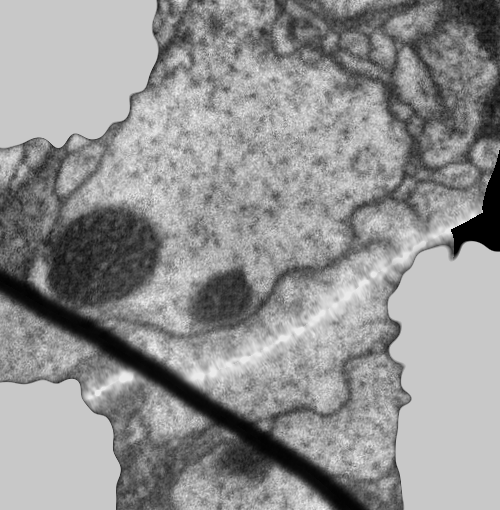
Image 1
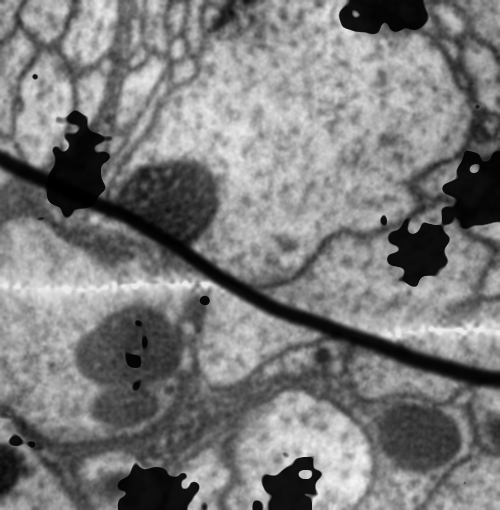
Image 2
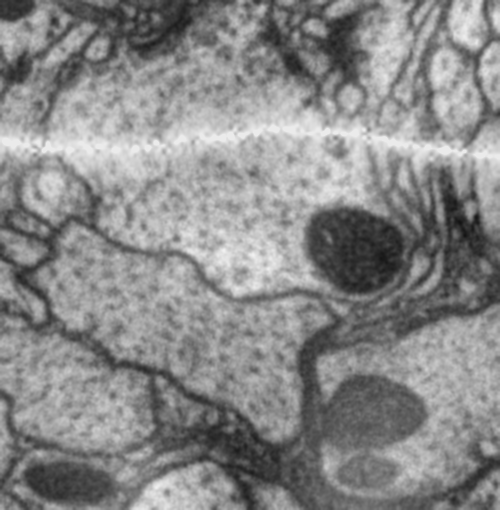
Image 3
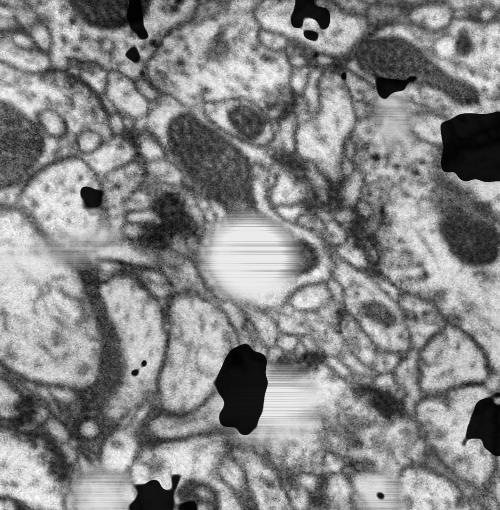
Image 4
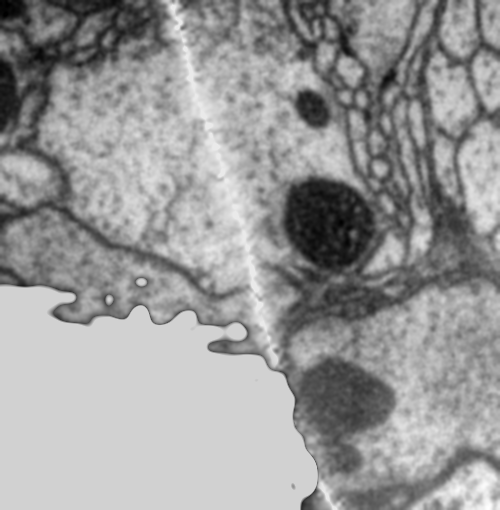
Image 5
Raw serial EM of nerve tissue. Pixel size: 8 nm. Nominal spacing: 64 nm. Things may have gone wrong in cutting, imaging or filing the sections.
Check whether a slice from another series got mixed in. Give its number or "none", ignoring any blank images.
4

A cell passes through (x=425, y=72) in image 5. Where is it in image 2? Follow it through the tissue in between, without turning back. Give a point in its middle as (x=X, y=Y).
(x=91, y=31)

